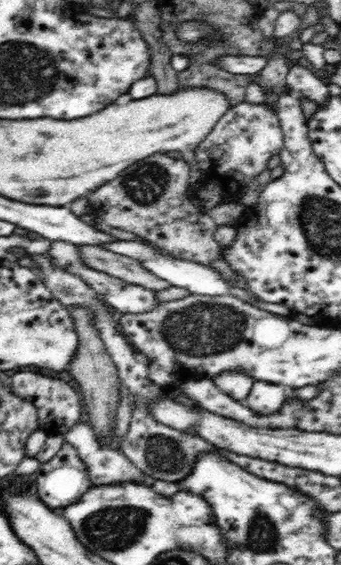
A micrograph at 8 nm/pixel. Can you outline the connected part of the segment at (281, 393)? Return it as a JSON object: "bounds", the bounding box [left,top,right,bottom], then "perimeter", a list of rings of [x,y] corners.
{"bounds":[241,381,291,415],"perimeter":[[[255,381],[246,399],[241,402],[258,415],[272,415],[282,409],[291,388],[265,381]]]}

